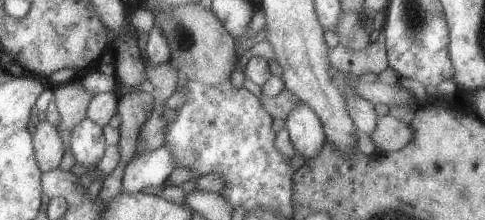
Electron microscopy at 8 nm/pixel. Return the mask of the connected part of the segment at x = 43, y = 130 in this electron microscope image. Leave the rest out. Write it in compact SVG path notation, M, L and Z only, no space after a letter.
M47 120L39 121L31 134L35 160L41 173L49 172L59 166L63 150L63 142L59 131Z

